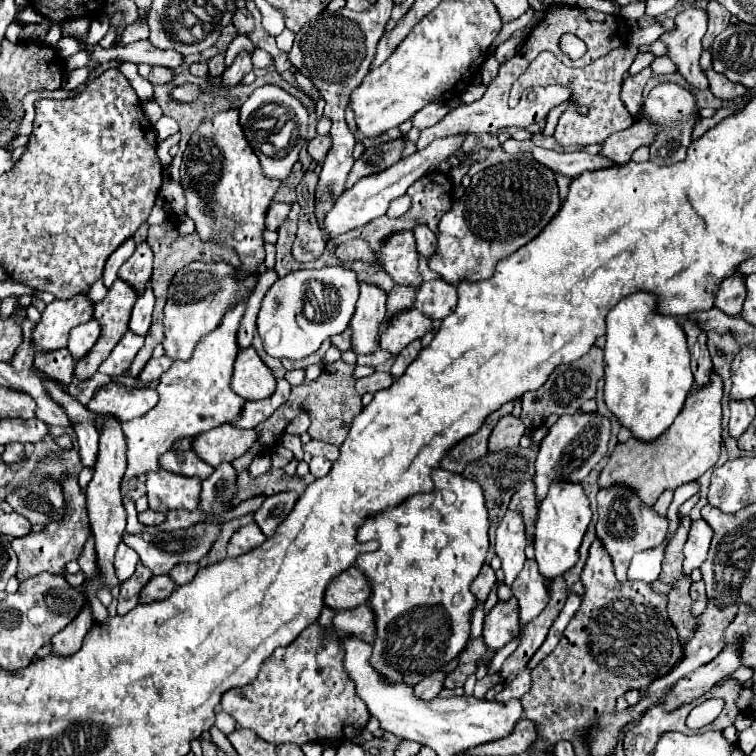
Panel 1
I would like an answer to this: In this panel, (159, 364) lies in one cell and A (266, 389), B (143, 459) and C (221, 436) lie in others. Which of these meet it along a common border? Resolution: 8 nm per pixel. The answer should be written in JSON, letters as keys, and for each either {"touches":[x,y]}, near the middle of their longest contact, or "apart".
{"A":"apart","B":{"touches":[165,370]},"C":"apart"}

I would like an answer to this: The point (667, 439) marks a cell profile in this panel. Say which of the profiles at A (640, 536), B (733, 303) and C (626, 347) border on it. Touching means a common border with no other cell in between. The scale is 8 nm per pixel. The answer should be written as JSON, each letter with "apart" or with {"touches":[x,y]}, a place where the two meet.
{"A":{"touches":[630,490]},"B":"apart","C":{"touches":[668,427]}}

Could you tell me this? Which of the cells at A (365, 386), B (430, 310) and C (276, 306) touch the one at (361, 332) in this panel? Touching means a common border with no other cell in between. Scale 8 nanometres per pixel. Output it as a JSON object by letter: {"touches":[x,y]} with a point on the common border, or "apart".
{"A":"apart","B":"apart","C":{"touches":[355,304]}}

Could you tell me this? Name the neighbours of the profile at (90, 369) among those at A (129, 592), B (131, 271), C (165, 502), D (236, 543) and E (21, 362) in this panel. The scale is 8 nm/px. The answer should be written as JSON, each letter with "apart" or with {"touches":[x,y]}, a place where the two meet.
{"A":"apart","B":{"touches":[129,285]},"C":"apart","D":"apart","E":"apart"}

